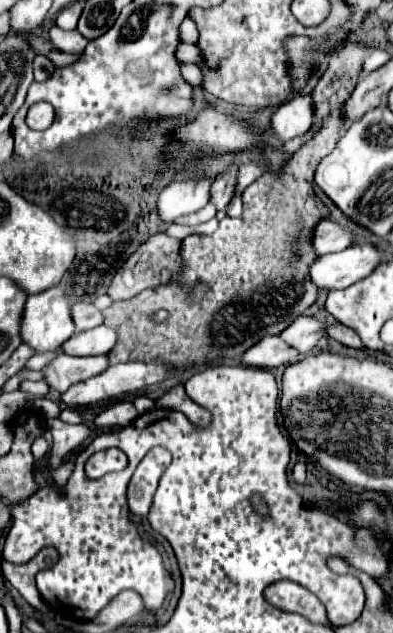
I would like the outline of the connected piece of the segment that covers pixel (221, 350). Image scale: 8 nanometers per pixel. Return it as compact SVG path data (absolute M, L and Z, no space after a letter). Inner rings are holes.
M349 43L341 53L331 57L327 71L319 79L317 87L313 89L313 103L315 103L315 119L325 119L323 129L307 143L303 145L285 165L283 173L265 173L257 181L253 181L243 191L243 215L237 219L221 219L219 227L213 235L205 237L185 237L181 243L181 267L173 275L173 279L167 285L143 291L141 295L135 295L129 301L115 301L111 307L103 311L105 325L113 327L117 331L117 343L113 345L113 351L109 351L109 365L111 363L127 363L127 361L153 361L161 359L161 363L173 363L173 367L181 367L181 363L199 363L201 359L237 359L241 357L249 347L259 343L265 335L279 335L285 327L289 327L303 311L307 311L315 299L317 299L317 287L309 279L309 265L315 261L313 251L313 229L315 223L319 223L327 209L325 205L313 195L311 181L315 175L315 169L319 161L329 155L337 139L341 137L341 129L345 127L345 119L341 113L341 105L347 101L351 91L357 85L361 63L367 55L367 47L359 43ZM195 281L205 281L211 291L207 297L189 307L187 303L187 289ZM159 309L169 309L169 317L161 323L153 321L153 315Z

